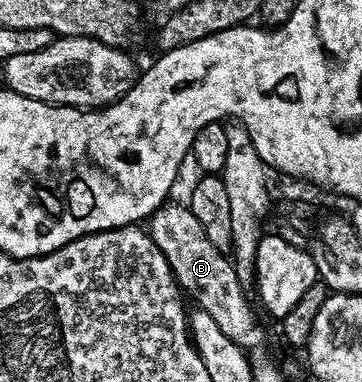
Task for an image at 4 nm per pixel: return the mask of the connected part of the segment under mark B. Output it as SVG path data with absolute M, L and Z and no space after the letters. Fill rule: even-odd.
M167 201L149 216L148 230L152 241L164 253L179 288L194 298L196 306L205 318L216 321L220 333L243 349L262 339L262 327L246 300L247 288L238 279L238 270L228 258L227 252L216 249L204 233L204 225L196 221L185 202ZM150 223L150 224L149 224Z

